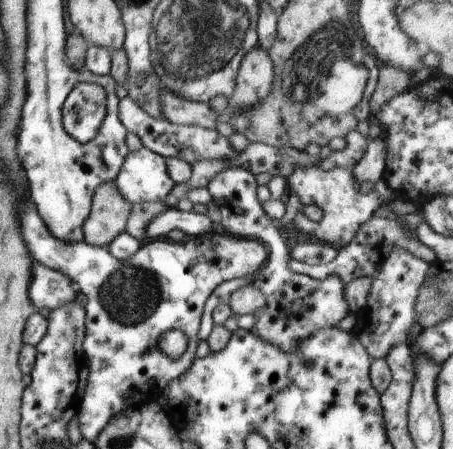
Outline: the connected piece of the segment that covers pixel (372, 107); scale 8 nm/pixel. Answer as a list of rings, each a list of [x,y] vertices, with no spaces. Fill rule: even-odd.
[[[379,66],[379,76],[377,76],[377,86],[369,98],[369,112],[377,114],[381,106],[385,106],[391,98],[405,94],[409,90],[411,76],[405,72],[399,72],[389,66]]]

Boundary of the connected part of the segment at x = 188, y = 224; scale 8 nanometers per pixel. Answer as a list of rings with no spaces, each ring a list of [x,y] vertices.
[[[169,206],[169,210],[165,210],[163,214],[159,214],[157,218],[153,218],[149,222],[149,226],[145,228],[147,238],[159,238],[169,234],[171,230],[179,230],[183,232],[187,238],[201,238],[201,236],[211,236],[215,234],[213,228],[213,220],[207,214],[201,212],[193,212],[193,210],[183,210],[177,212]]]

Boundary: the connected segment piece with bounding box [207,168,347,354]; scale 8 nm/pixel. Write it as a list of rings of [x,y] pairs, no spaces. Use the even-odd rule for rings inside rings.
[[[243,168],[225,170],[207,184],[207,192],[219,208],[219,224],[223,234],[231,238],[257,238],[263,246],[267,246],[265,264],[251,276],[251,286],[263,296],[263,306],[251,312],[253,324],[247,332],[283,354],[293,354],[301,348],[301,344],[305,344],[305,340],[317,336],[323,328],[337,328],[337,324],[347,316],[347,304],[341,296],[345,286],[337,278],[317,282],[289,270],[291,258],[283,238],[279,236],[279,224],[263,212],[263,204],[257,198],[257,188],[257,178]]]

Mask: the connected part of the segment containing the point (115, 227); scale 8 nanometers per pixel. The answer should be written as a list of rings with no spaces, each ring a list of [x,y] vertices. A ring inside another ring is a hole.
[[[101,184],[93,194],[89,214],[81,226],[81,238],[87,246],[109,248],[109,244],[125,232],[127,218],[133,206],[129,206],[113,184]]]

